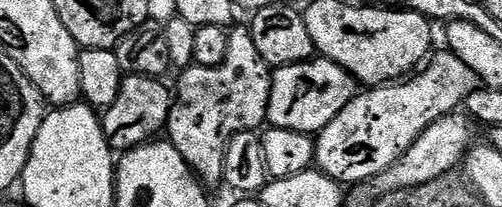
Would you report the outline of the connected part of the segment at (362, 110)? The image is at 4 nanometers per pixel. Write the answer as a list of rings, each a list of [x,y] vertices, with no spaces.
[[[448,53],[435,55],[416,73],[400,81],[373,85],[354,95],[353,100],[343,109],[343,113],[339,113],[339,117],[335,117],[331,125],[317,132],[313,148],[316,170],[342,185],[364,184],[361,183],[364,179],[372,180],[381,172],[386,171],[429,124],[445,115],[454,114],[464,104],[469,92],[478,86],[479,80],[477,75],[471,73],[471,69],[467,69],[467,65],[463,65],[463,61],[459,61],[454,55]]]

